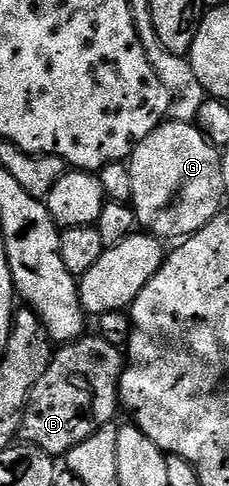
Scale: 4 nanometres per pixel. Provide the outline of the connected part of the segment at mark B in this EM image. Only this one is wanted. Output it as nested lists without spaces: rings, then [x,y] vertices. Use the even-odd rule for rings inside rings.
[[[85,336],[76,342],[61,345],[52,355],[52,363],[42,372],[42,376],[34,384],[34,388],[28,397],[28,404],[24,407],[24,418],[20,421],[19,437],[27,445],[36,446],[49,456],[66,456],[70,448],[82,444],[98,428],[109,425],[112,417],[118,410],[118,387],[120,375],[124,373],[126,365],[125,355],[121,347],[114,344],[106,344],[98,336]]]

